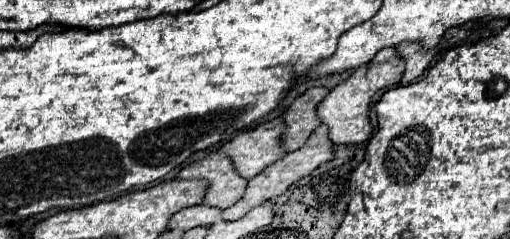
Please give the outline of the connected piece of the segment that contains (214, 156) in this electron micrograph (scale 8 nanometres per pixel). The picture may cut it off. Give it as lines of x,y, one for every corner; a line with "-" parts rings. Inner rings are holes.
210,153
208,157
182,167
176,177
208,181
208,189
204,193
202,203
218,209
234,205
244,195
248,183
238,173
234,173
234,167
228,157
220,153

